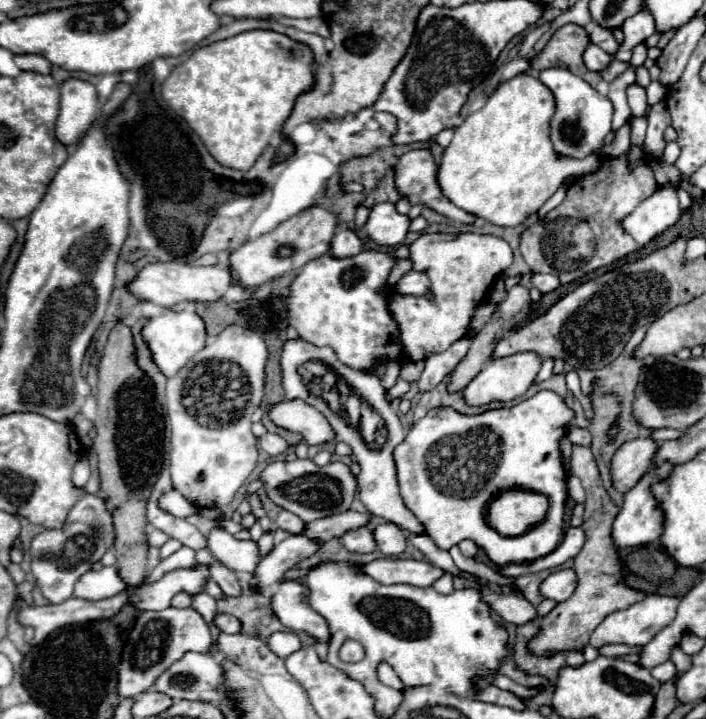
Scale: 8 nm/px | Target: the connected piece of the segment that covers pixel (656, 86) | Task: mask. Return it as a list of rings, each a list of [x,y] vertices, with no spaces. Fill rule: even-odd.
[[[652,81],[649,86],[646,87],[647,102],[649,102],[649,106],[653,106],[653,104],[664,100],[667,96],[667,90],[668,89],[660,82]]]

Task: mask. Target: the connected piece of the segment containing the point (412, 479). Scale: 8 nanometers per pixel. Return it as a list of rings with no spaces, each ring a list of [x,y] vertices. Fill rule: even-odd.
[[[539,390],[535,396],[515,406],[495,408],[473,416],[461,414],[455,408],[435,408],[427,412],[427,416],[423,416],[417,424],[413,424],[405,440],[393,450],[401,498],[419,520],[419,524],[425,528],[425,534],[441,550],[449,550],[461,540],[469,538],[479,548],[483,548],[489,560],[497,566],[525,564],[547,556],[557,548],[563,532],[561,528],[567,500],[567,470],[561,458],[559,442],[569,434],[573,420],[575,412],[553,390]]]

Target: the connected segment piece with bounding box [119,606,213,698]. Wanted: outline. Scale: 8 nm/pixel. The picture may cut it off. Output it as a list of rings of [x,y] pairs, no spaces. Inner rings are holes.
[[[165,608],[165,610],[151,610],[143,612],[137,618],[137,624],[133,632],[127,638],[127,644],[123,648],[121,664],[119,664],[119,696],[121,698],[135,698],[141,692],[147,692],[153,688],[157,676],[169,668],[169,664],[181,660],[185,652],[211,652],[213,638],[211,632],[203,620],[203,616],[193,608]]]

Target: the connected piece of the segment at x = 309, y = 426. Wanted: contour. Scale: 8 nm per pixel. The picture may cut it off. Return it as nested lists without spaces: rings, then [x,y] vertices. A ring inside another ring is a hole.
[[[301,400],[279,402],[271,408],[269,418],[281,428],[299,432],[309,446],[325,446],[329,442],[335,442],[333,428],[329,428],[325,416]]]

